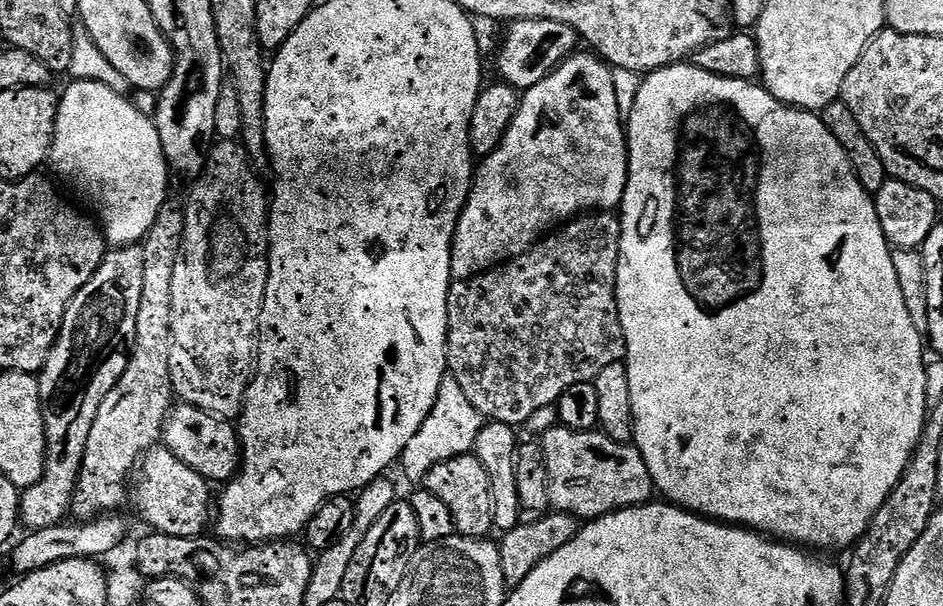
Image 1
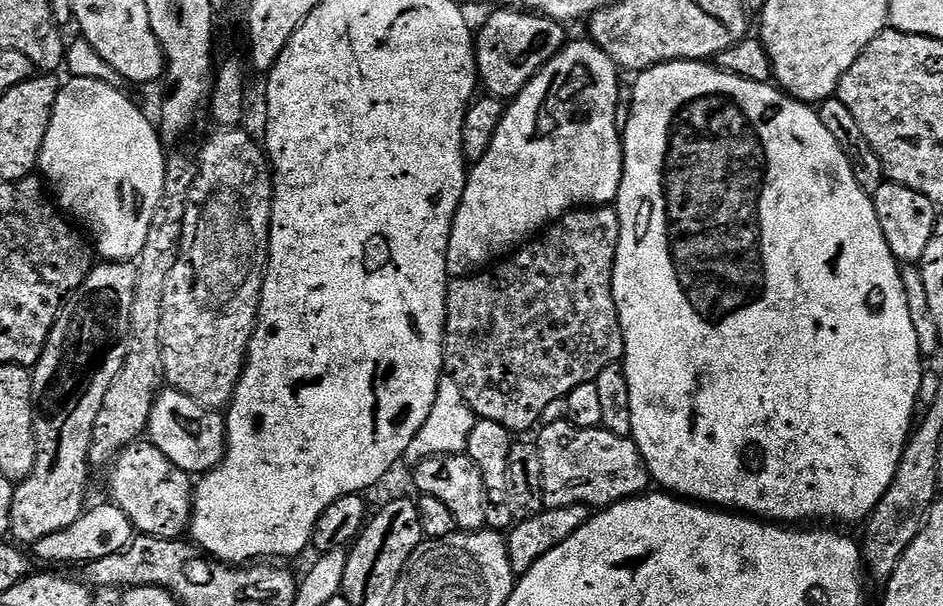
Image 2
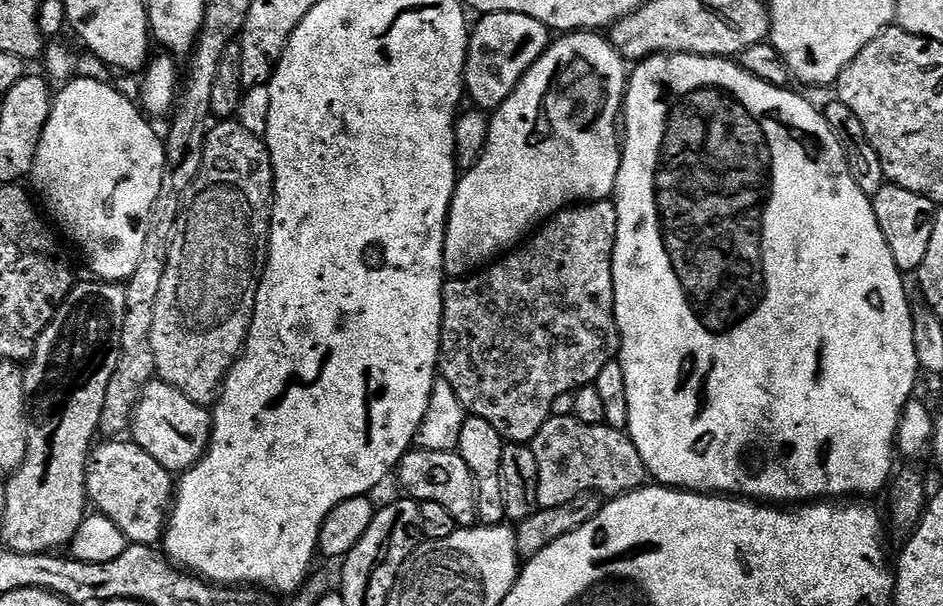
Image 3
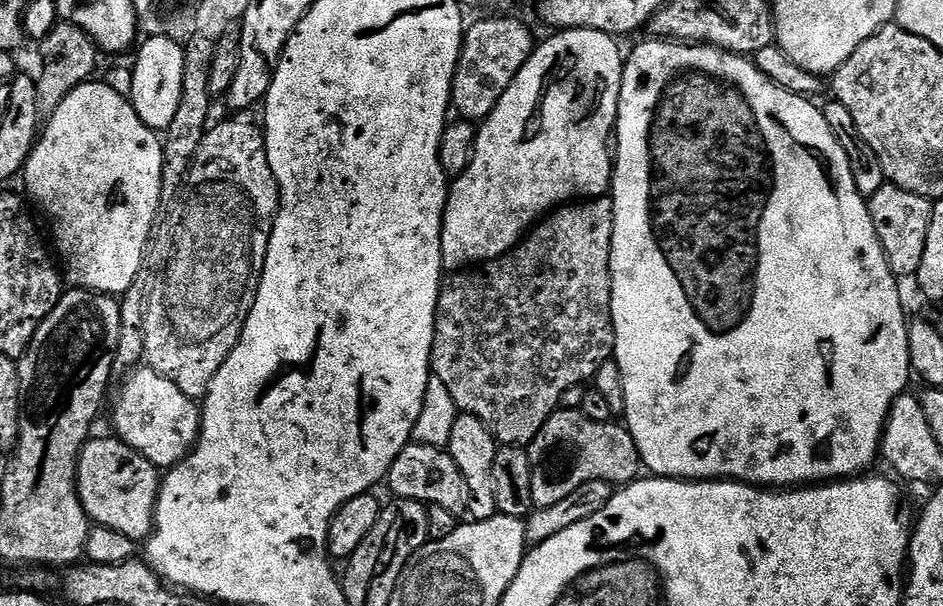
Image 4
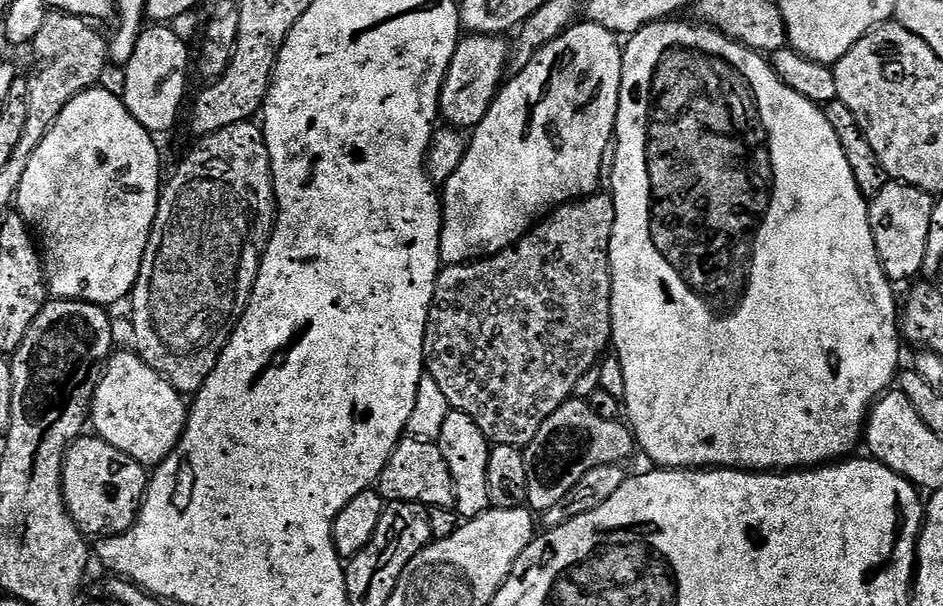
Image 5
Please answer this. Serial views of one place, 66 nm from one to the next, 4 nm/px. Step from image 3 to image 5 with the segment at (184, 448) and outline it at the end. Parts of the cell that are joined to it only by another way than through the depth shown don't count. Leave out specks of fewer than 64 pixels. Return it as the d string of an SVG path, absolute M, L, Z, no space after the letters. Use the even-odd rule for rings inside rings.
M113 351L92 399L90 424L95 435L110 442L114 450L130 454L145 466L155 466L173 452L184 433L189 405L185 397L162 374L150 367L135 351Z

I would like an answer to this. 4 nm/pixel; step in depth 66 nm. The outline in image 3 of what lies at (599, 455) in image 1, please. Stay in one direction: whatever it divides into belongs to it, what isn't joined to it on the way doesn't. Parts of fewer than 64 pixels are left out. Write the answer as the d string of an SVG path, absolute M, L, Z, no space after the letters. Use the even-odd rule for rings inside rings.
M549 416L548 421L538 430L538 434L530 445L534 458L538 458L538 502L540 508L562 506L583 492L599 492L601 497L615 498L625 492L635 492L645 487L649 479L648 467L642 462L642 454L638 454L638 446L634 446L632 437L627 431L610 428L607 424L583 424L575 416Z

